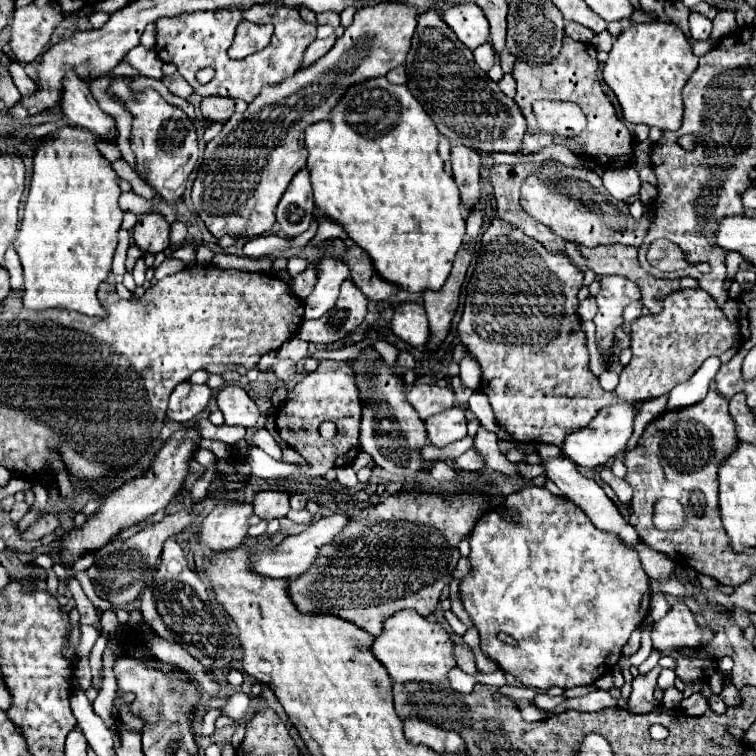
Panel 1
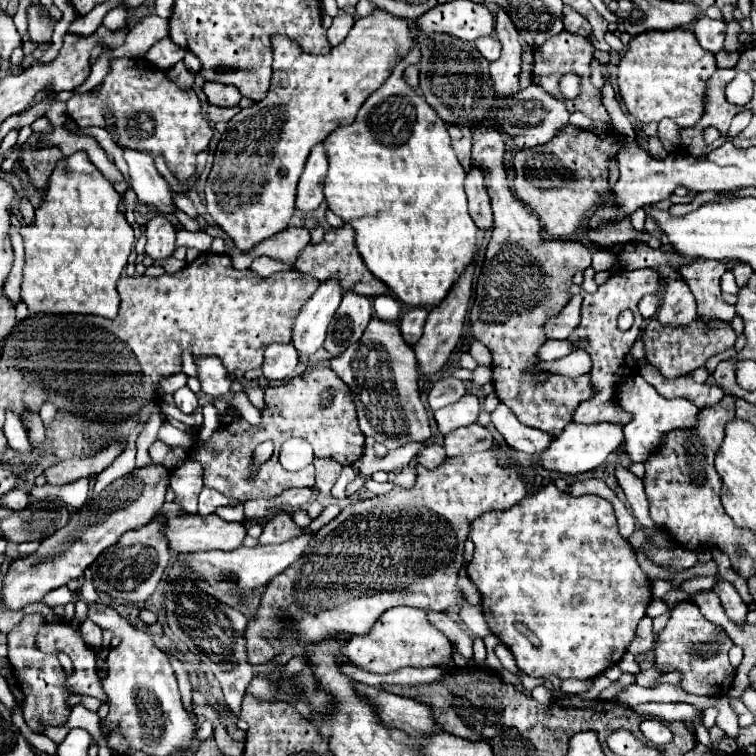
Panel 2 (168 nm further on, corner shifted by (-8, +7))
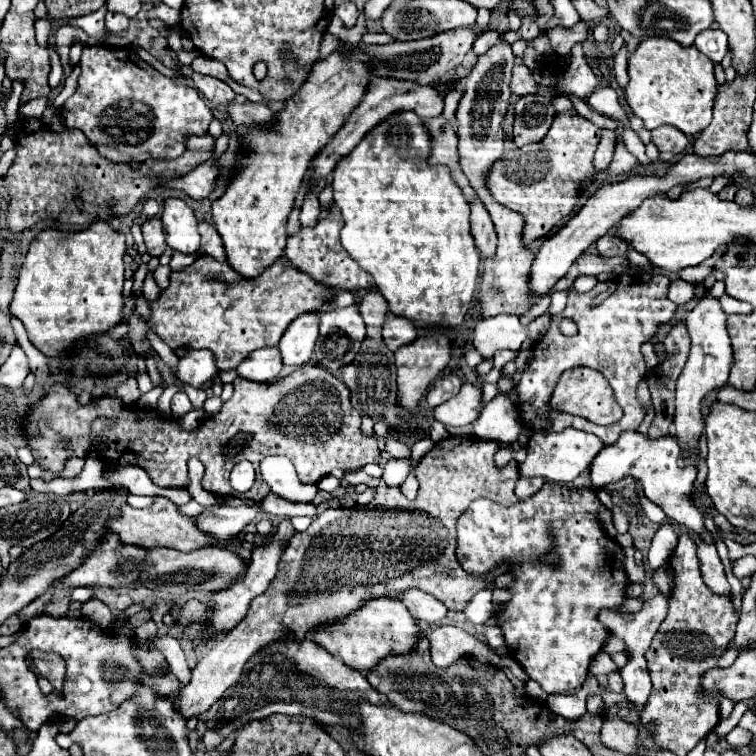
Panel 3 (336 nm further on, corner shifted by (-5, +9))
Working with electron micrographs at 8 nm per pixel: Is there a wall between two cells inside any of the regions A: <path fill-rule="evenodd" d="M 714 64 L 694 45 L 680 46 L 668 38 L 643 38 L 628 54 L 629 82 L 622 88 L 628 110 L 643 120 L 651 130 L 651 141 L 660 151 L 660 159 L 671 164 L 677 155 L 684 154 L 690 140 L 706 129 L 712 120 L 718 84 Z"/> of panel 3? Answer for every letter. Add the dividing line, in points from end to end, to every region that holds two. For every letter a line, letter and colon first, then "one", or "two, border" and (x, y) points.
A: two, border (651, 130), (660, 124), (670, 124), (691, 137)

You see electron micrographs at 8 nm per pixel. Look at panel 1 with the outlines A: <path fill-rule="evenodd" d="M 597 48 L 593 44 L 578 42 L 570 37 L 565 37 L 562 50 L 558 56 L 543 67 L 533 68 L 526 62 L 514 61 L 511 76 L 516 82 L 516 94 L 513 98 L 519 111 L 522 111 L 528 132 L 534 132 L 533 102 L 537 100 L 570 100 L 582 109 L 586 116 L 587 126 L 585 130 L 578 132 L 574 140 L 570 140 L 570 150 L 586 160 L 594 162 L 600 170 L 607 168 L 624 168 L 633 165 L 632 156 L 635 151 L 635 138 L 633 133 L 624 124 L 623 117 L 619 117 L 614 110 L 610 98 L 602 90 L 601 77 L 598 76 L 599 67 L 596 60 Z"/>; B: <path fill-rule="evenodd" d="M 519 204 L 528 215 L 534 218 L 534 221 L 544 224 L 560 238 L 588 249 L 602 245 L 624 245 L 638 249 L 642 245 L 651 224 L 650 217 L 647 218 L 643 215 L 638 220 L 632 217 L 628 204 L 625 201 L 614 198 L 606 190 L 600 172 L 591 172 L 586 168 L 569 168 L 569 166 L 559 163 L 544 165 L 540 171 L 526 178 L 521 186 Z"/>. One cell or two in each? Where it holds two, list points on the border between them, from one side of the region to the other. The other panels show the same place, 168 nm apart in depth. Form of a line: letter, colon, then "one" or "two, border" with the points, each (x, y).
A: one
B: one

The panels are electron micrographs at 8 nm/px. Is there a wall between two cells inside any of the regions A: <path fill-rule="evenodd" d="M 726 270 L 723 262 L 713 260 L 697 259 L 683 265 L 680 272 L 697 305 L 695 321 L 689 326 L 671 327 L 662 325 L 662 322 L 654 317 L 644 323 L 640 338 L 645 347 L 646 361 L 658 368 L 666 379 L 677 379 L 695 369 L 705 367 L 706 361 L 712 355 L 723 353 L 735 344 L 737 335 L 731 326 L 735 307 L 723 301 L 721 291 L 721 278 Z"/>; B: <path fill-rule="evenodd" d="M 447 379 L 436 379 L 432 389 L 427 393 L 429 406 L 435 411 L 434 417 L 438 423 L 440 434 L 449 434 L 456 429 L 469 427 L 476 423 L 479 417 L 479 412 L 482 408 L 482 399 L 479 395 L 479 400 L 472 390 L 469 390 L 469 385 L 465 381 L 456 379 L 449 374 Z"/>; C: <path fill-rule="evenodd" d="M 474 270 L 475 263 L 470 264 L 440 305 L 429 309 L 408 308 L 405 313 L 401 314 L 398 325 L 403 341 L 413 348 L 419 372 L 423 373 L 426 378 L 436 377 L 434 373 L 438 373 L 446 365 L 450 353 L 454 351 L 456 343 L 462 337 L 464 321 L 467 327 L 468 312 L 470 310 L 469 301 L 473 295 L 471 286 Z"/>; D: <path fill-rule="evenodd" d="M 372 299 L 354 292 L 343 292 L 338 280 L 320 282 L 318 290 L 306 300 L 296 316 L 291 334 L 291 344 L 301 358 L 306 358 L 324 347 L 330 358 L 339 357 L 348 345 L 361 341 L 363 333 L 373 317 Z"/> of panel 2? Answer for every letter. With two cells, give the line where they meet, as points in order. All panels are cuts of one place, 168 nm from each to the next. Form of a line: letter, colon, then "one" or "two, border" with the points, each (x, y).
A: two, border (697, 318), (706, 322), (724, 321), (730, 323)
B: two, border (469, 390), (454, 402), (441, 406), (435, 412)
C: two, border (428, 309), (422, 333), (412, 346)
D: two, border (343, 292), (341, 301), (326, 329), (323, 345)

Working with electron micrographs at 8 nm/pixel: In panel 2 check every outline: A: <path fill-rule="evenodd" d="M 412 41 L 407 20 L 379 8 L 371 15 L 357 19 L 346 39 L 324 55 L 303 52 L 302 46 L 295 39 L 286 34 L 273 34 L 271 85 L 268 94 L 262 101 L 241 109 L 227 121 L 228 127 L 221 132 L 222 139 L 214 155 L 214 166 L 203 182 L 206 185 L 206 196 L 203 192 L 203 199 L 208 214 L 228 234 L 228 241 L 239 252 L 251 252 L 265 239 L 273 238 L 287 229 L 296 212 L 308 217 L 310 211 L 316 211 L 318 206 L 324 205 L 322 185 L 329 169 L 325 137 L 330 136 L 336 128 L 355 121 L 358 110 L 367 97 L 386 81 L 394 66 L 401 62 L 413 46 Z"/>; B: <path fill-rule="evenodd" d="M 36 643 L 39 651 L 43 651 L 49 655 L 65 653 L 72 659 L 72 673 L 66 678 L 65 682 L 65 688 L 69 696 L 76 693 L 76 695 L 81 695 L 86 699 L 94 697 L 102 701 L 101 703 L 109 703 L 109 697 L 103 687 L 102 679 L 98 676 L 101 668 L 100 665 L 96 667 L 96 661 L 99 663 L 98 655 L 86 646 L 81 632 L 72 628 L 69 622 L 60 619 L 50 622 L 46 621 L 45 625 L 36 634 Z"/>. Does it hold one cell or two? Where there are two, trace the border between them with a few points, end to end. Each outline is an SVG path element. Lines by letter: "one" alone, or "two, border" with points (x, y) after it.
A: two, border (323, 142), (318, 142), (310, 150), (299, 176), (294, 201), (294, 209), (296, 211)
B: one

